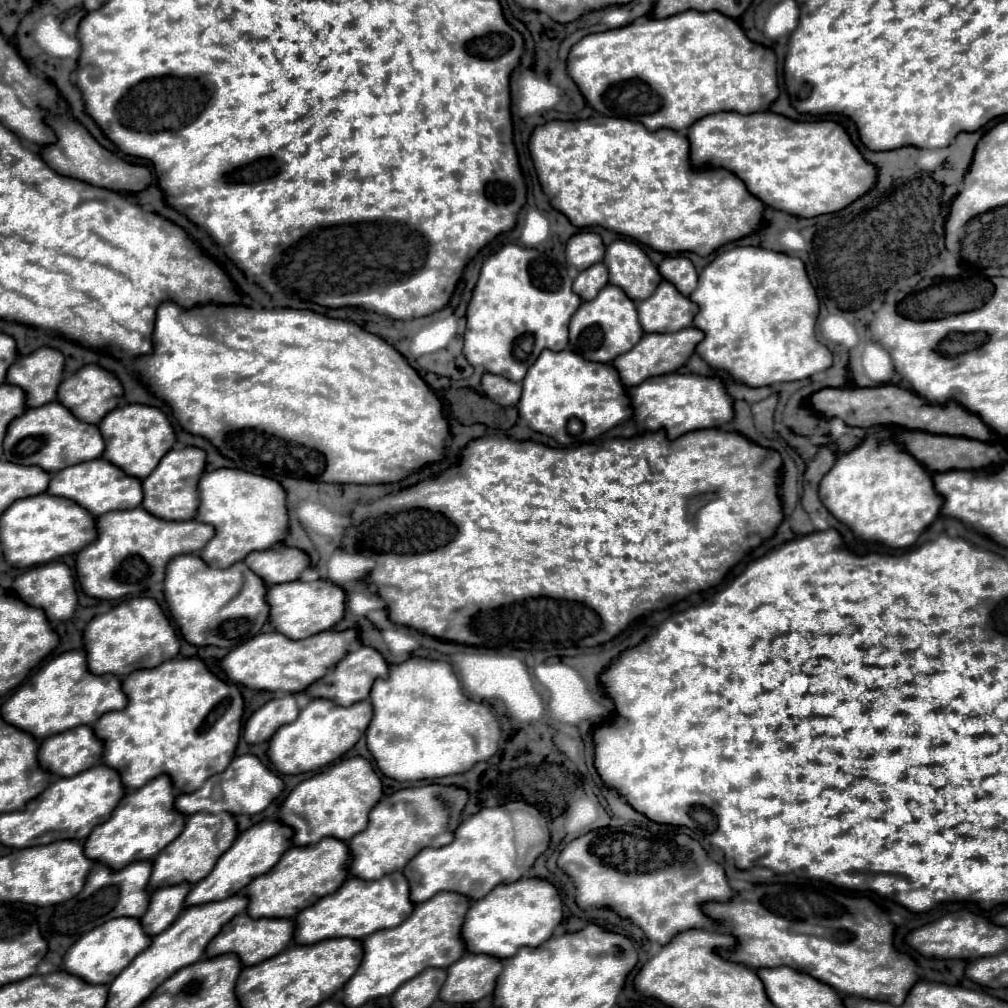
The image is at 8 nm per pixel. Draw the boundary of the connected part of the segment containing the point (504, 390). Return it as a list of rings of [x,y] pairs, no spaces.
[[[484,373],[480,385],[482,385],[484,393],[486,393],[492,401],[496,401],[498,405],[504,405],[504,407],[516,405],[516,403],[518,403],[518,389],[522,389],[520,383],[508,381],[506,377],[494,375],[494,373]]]

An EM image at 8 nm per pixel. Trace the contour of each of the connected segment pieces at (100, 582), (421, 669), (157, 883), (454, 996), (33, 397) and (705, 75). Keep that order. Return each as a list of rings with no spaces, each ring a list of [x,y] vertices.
[[[136,507],[128,511],[110,511],[96,517],[98,535],[76,555],[76,577],[82,591],[96,599],[122,599],[122,597],[152,597],[162,601],[158,593],[158,581],[162,581],[162,569],[166,561],[184,553],[198,553],[214,529],[198,521],[162,521],[150,517],[146,509]]]
[[[410,657],[404,663],[392,665],[386,679],[376,679],[370,689],[372,721],[366,729],[366,747],[370,749],[376,767],[382,775],[396,781],[424,781],[468,771],[474,763],[486,761],[496,753],[500,739],[500,723],[484,703],[470,701],[460,681],[446,661]]]
[[[196,813],[190,815],[184,823],[182,833],[166,845],[158,857],[152,861],[152,875],[148,881],[148,889],[156,891],[160,887],[170,887],[170,885],[180,885],[180,883],[198,883],[206,873],[210,873],[210,865],[218,861],[218,857],[230,849],[238,835],[236,821],[230,813]]]
[[[466,953],[448,967],[448,977],[440,989],[440,999],[444,1003],[468,1005],[490,995],[498,969],[502,969],[500,959]]]
[[[42,347],[26,357],[18,357],[6,373],[6,383],[16,385],[24,391],[26,407],[38,407],[56,399],[62,373],[62,353],[50,347]]]
[[[684,11],[666,19],[632,21],[630,25],[612,31],[586,35],[576,45],[572,45],[566,71],[578,85],[586,103],[596,113],[638,121],[650,131],[682,131],[694,121],[720,111],[766,111],[768,105],[778,97],[774,51],[752,43],[732,17],[714,11]]]

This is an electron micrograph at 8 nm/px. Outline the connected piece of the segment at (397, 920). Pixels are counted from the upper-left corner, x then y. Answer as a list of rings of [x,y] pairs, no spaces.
[[[400,871],[384,875],[378,881],[348,877],[336,893],[318,899],[314,905],[306,907],[294,917],[292,939],[298,945],[312,945],[334,937],[350,937],[360,941],[374,931],[400,925],[406,921],[406,917],[410,917],[410,909],[414,909],[414,905],[408,897],[408,881]]]

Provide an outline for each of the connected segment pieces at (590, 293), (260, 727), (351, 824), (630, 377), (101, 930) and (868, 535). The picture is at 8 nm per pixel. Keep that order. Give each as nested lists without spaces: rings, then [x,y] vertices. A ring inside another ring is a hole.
[[[596,263],[588,269],[584,269],[576,279],[574,279],[574,293],[582,299],[582,301],[590,301],[598,295],[598,289],[602,289],[608,283],[608,273],[606,267],[602,263]]]
[[[294,695],[268,701],[264,707],[254,711],[250,719],[244,723],[244,741],[248,745],[268,741],[270,733],[274,733],[278,725],[286,725],[286,721],[294,721],[294,713],[298,713]]]
[[[364,757],[342,759],[324,773],[298,783],[278,809],[278,821],[292,829],[292,845],[312,845],[324,837],[348,841],[362,829],[366,829],[366,817],[370,809],[382,797],[382,783],[372,765]]]
[[[686,327],[686,329],[676,331],[676,333],[644,333],[642,339],[638,341],[638,345],[634,349],[630,349],[628,353],[616,357],[612,361],[612,365],[618,371],[622,385],[634,387],[634,385],[640,385],[648,377],[672,373],[678,367],[682,367],[702,339],[704,339],[704,333],[696,327]]]
[[[118,917],[112,921],[106,921],[98,925],[96,929],[82,935],[64,955],[64,971],[70,975],[76,975],[92,985],[110,985],[114,977],[122,969],[126,969],[126,961],[138,953],[138,949],[146,949],[150,945],[150,937],[142,933],[142,925],[138,925],[138,919],[130,917]]]
[[[874,427],[866,433],[864,441],[858,447],[854,447],[850,453],[840,455],[834,467],[822,477],[818,485],[818,497],[822,505],[832,513],[832,517],[852,529],[858,539],[884,543],[892,549],[904,549],[914,545],[918,535],[938,517],[942,499],[934,493],[930,473],[922,469],[918,461],[910,461],[910,457],[906,457],[898,445],[890,445],[890,441],[886,441],[886,433],[890,433],[888,427]]]

